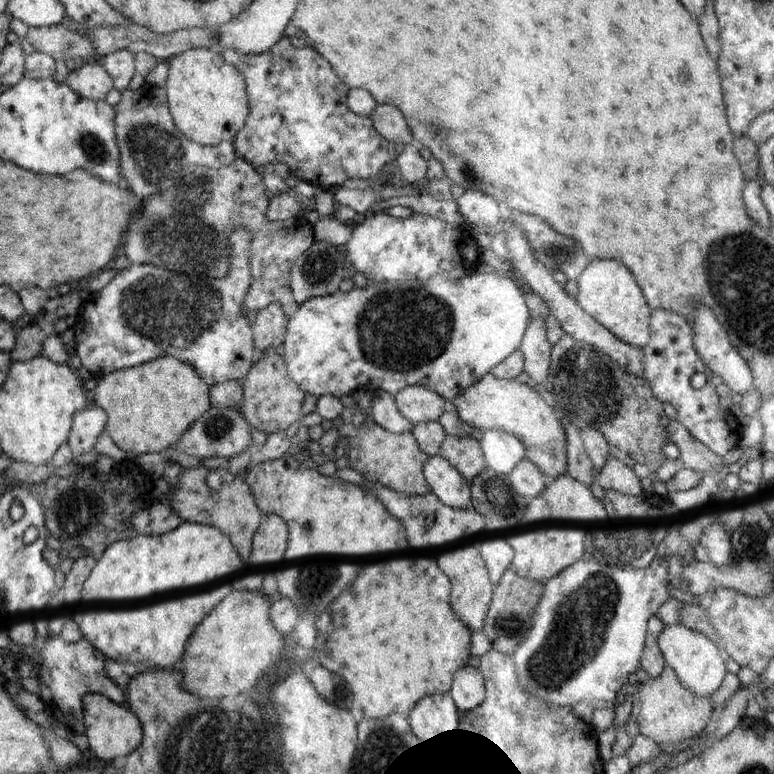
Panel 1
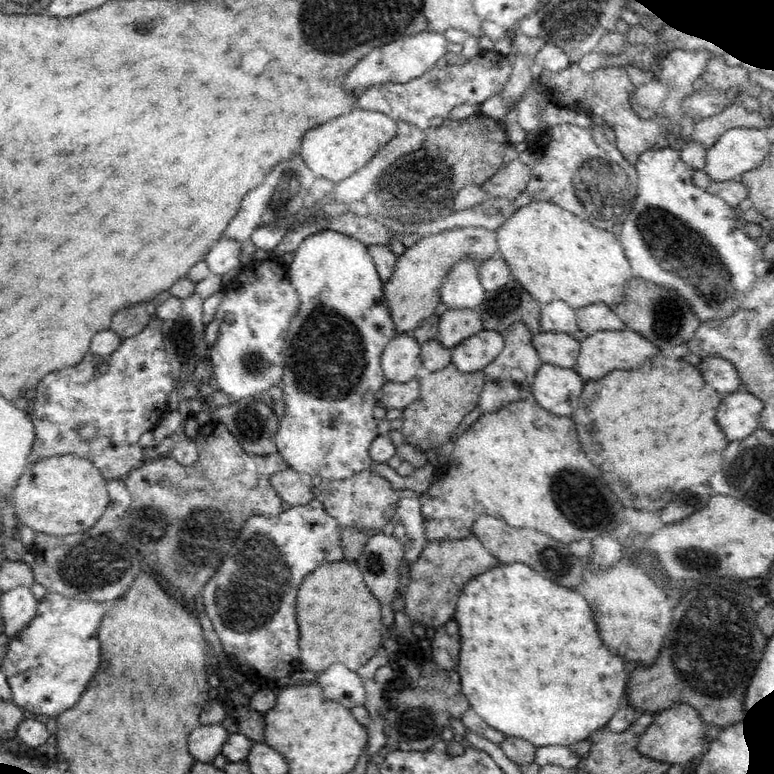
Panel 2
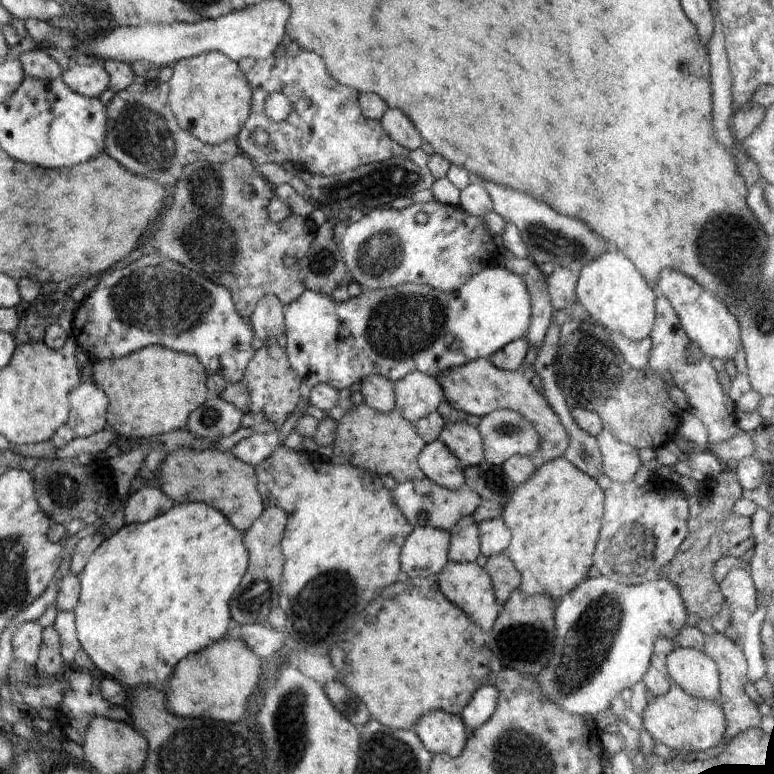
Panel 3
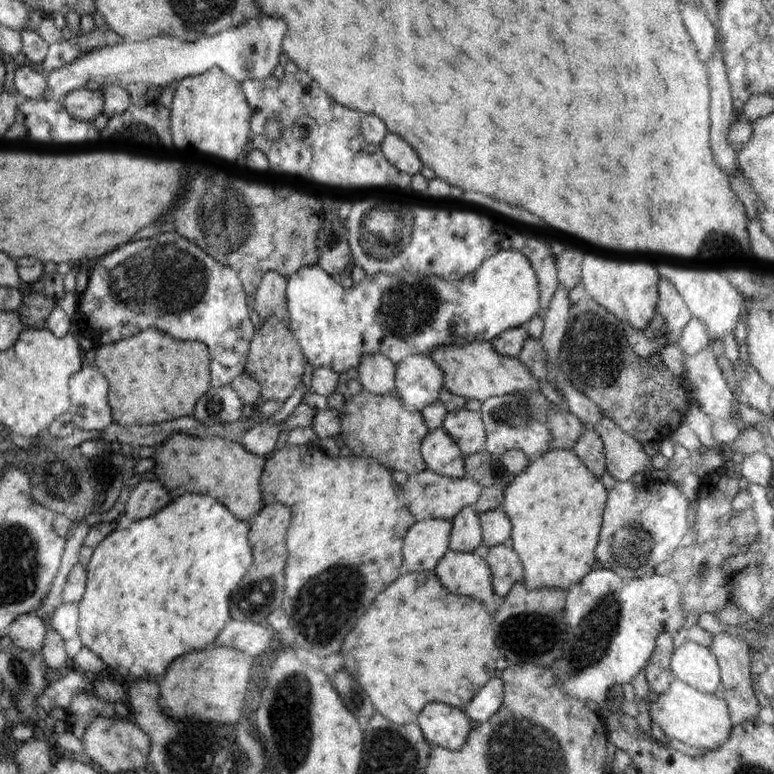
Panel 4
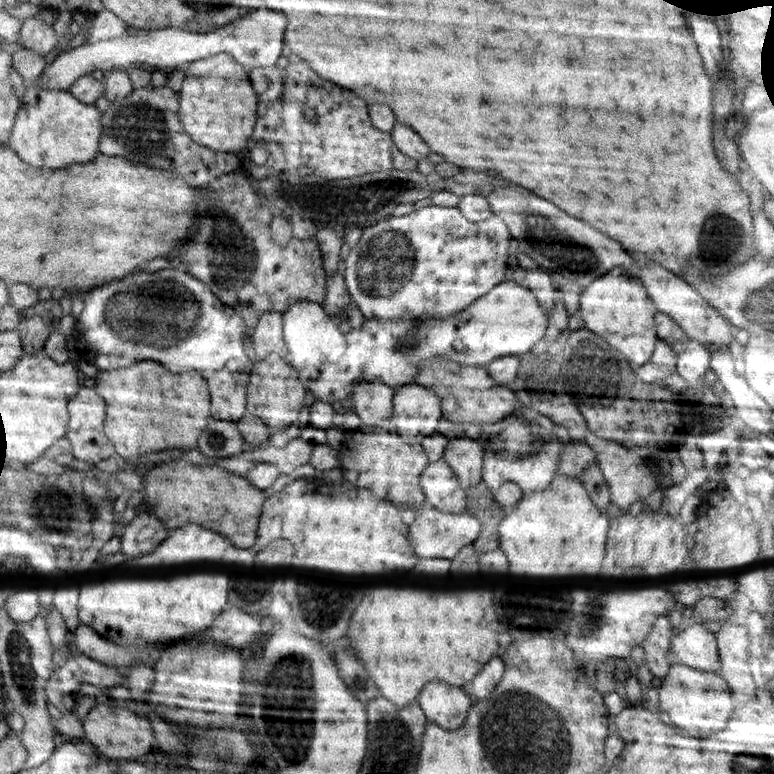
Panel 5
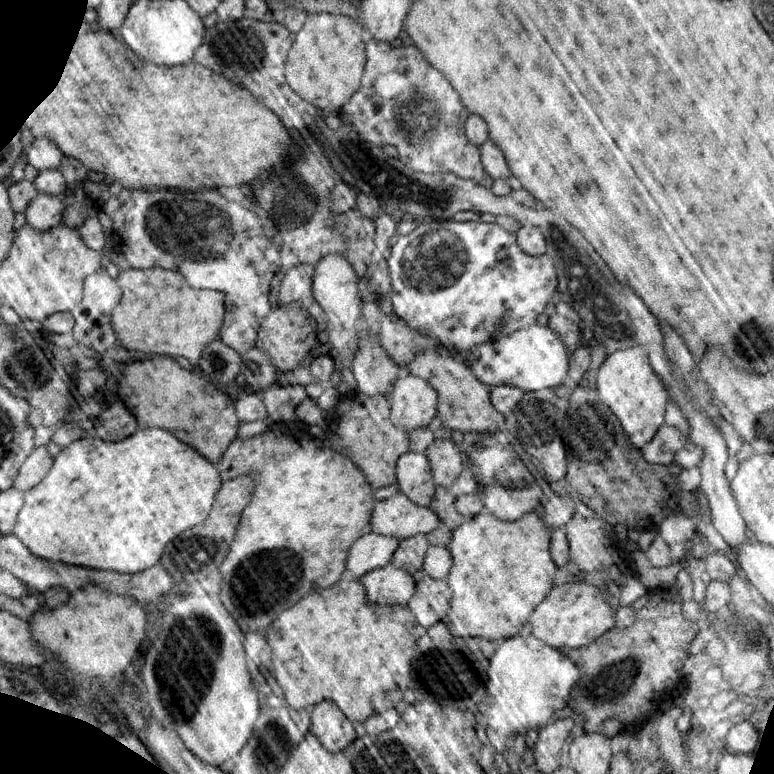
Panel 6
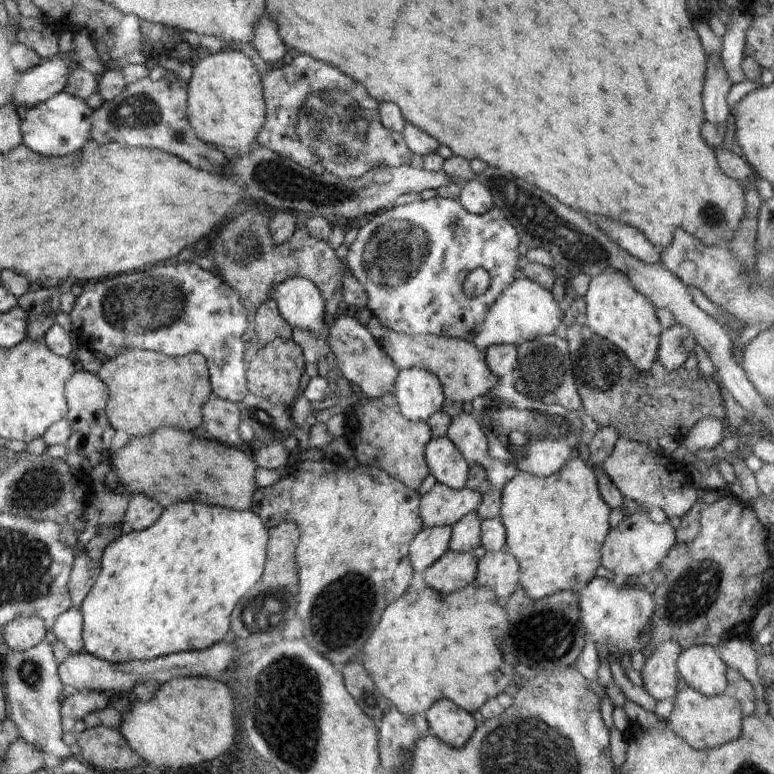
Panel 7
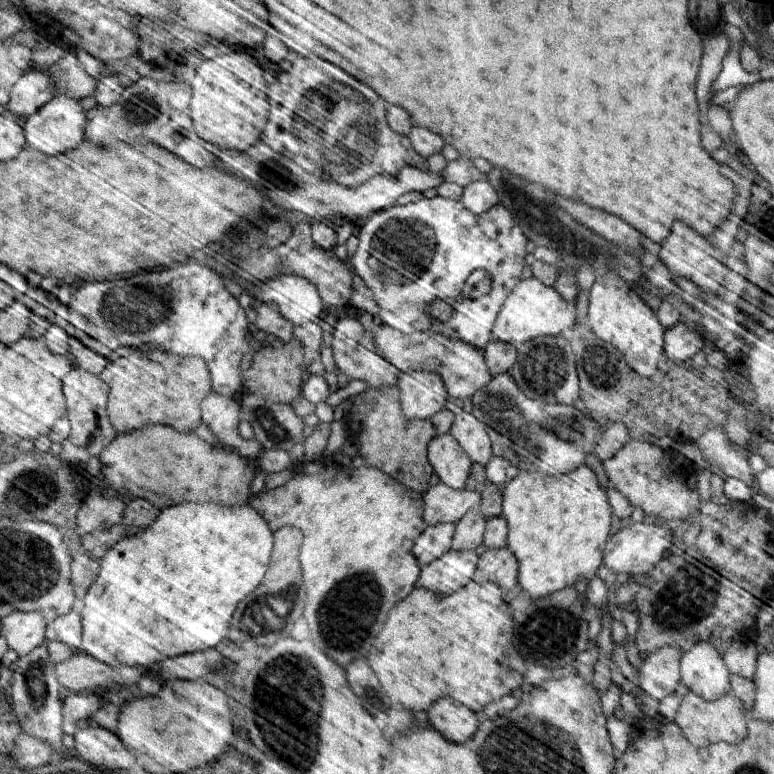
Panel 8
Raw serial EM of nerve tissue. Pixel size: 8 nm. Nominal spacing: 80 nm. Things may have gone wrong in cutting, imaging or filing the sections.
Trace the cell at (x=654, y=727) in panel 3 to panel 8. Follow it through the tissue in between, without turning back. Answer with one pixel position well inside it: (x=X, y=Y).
(x=705, y=723)

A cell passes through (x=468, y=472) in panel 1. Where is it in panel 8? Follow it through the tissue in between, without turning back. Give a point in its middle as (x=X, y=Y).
(x=467, y=430)

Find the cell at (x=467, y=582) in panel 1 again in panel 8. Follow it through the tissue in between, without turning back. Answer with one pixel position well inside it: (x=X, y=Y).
(x=451, y=572)

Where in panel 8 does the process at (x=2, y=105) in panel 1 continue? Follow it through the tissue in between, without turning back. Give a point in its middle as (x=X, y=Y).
(x=60, y=126)

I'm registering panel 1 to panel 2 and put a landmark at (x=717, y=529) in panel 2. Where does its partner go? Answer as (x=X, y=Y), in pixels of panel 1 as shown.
(x=321, y=727)

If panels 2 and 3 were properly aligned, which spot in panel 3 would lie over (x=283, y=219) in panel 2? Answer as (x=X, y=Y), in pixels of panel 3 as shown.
(x=527, y=248)

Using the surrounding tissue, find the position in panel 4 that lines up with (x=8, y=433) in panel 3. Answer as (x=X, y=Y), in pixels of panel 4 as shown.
(x=10, y=424)

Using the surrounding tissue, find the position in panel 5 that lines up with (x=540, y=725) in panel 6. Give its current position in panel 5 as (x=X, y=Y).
(x=642, y=632)

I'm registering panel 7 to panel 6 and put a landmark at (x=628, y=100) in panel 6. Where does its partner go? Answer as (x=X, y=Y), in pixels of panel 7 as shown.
(x=520, y=36)

